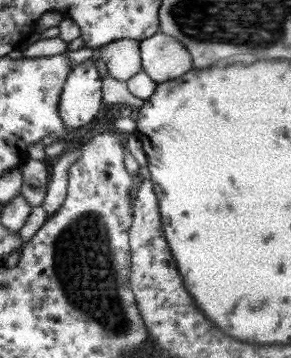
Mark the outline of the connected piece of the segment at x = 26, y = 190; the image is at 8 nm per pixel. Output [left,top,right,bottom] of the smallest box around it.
[20,158,49,207]

